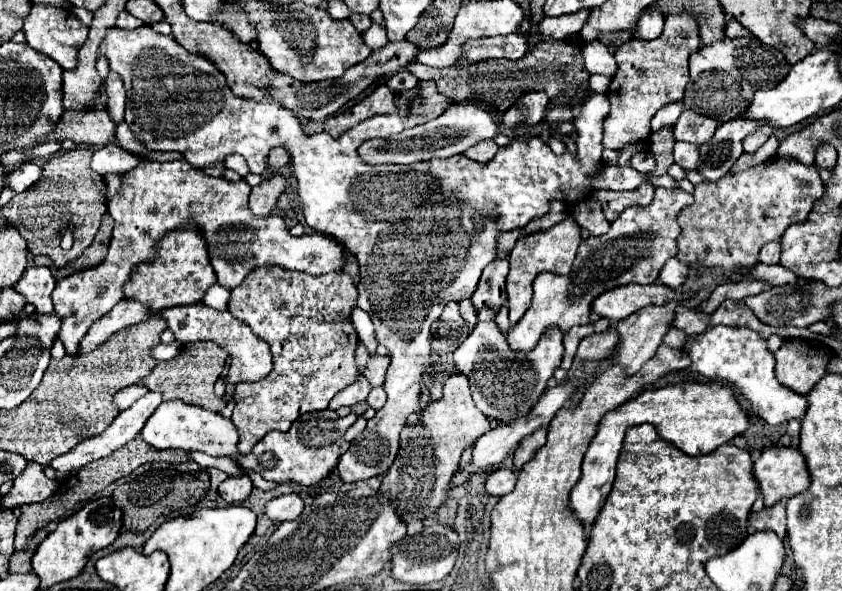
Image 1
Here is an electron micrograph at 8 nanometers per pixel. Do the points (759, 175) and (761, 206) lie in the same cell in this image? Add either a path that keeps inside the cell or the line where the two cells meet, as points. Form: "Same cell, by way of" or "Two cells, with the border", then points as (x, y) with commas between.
Same cell, by way of (753, 190)

